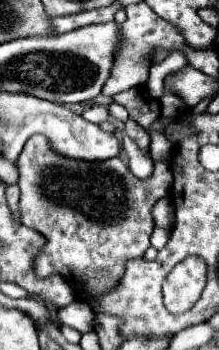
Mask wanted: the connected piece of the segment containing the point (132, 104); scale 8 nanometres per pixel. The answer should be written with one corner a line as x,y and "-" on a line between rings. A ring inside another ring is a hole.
143,86
125,90
125,92
117,94
117,96
113,96
113,100
117,104
125,106
127,112
129,112
129,118
135,120
137,124
141,124
143,128
149,128
161,116
159,102
153,100

